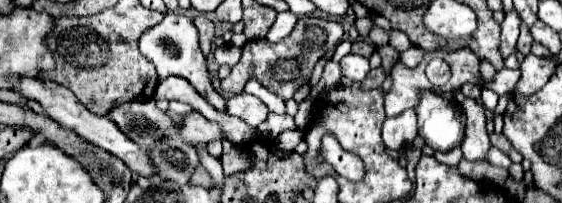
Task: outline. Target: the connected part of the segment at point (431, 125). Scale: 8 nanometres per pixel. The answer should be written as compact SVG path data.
M422 92L422 100L416 106L416 114L420 118L418 134L424 138L426 146L440 152L450 152L452 148L460 146L464 140L464 118L462 110L450 102L444 102L444 98L436 92Z

